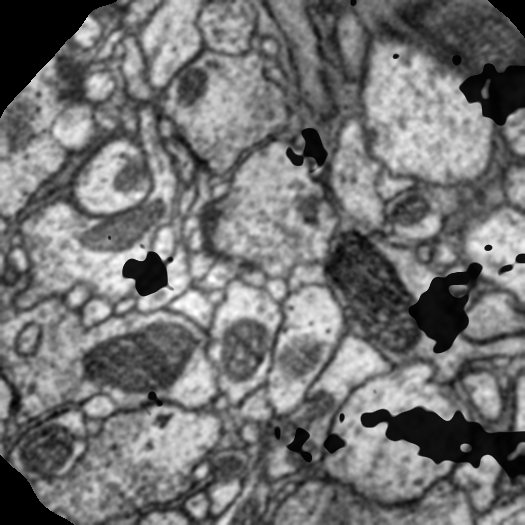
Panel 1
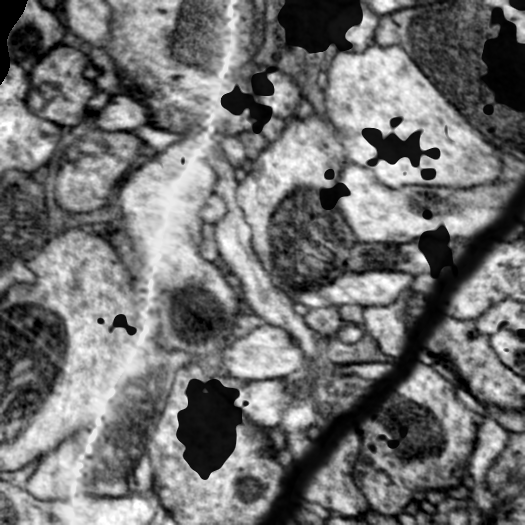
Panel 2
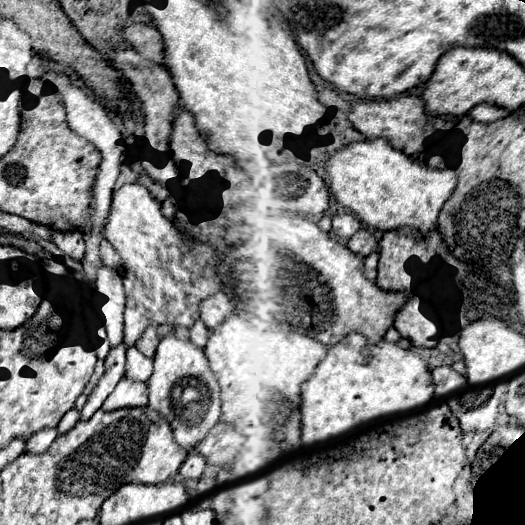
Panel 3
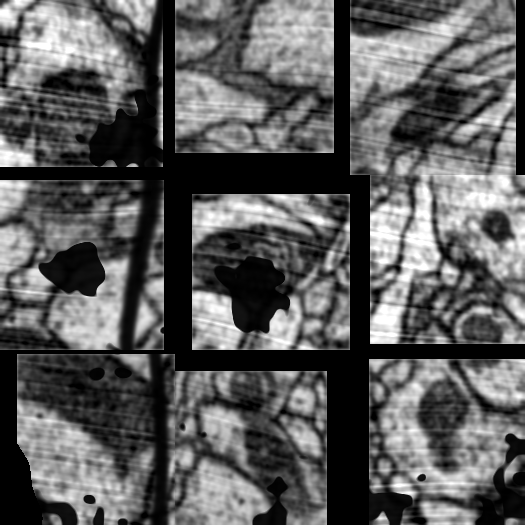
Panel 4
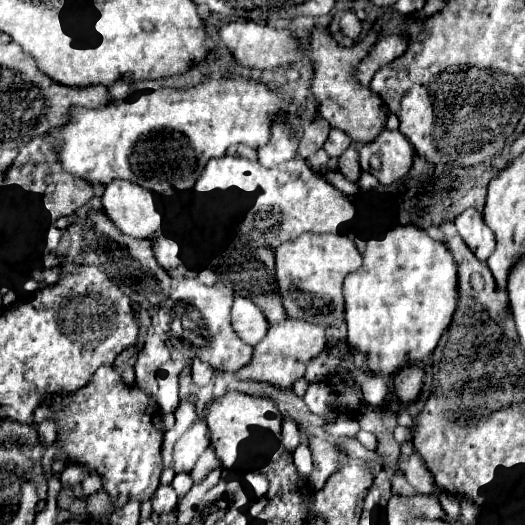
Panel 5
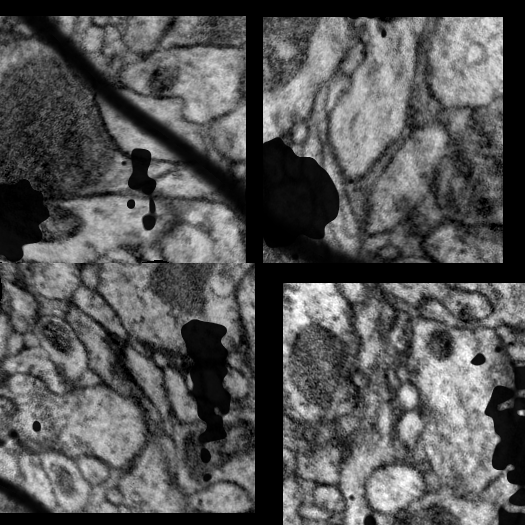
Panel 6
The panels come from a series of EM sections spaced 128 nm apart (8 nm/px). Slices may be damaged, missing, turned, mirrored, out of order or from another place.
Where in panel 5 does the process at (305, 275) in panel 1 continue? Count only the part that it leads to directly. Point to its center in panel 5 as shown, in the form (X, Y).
(167, 247)

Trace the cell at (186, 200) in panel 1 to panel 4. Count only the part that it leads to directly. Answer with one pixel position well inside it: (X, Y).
(449, 277)

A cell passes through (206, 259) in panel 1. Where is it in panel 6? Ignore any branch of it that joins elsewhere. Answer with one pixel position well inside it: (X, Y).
(184, 409)

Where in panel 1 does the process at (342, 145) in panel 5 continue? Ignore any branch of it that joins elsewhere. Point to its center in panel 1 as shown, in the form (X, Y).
(443, 253)

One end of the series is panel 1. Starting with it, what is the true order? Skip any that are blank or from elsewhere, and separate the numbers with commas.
1, 3, 4, 2, 6, 5

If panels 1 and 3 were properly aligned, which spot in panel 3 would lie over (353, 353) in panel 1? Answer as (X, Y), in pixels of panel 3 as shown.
(290, 355)

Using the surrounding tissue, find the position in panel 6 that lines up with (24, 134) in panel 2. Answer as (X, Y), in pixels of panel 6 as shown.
(457, 245)

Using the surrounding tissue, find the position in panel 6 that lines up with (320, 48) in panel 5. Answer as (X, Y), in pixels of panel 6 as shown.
(385, 201)

